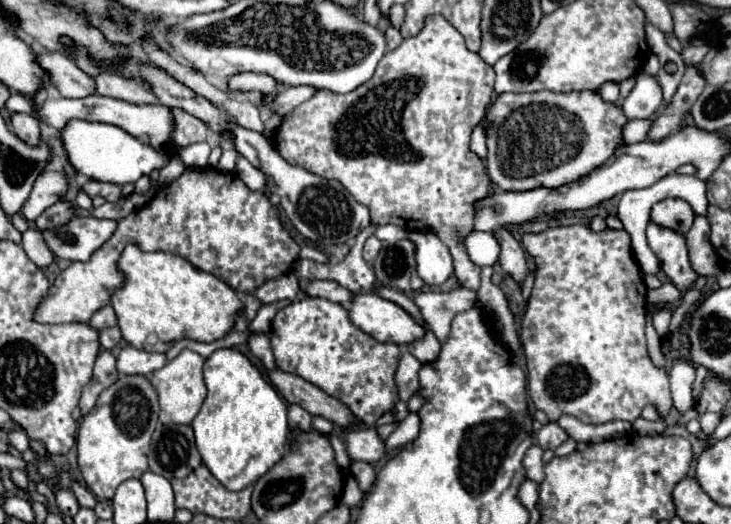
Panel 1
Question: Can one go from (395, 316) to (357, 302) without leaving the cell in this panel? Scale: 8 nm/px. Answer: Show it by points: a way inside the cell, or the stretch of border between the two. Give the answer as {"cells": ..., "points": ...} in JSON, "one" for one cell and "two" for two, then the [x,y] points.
{"cells":"one","points":[[364,309]]}

